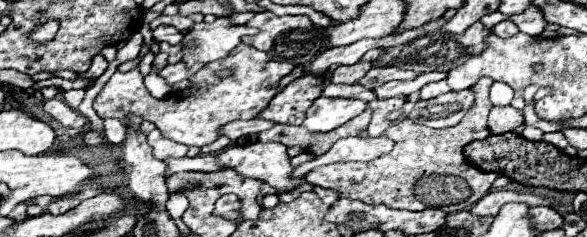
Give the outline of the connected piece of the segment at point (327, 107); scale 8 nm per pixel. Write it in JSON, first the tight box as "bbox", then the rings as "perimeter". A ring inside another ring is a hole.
{"bbox":[304,96,366,132],"perimeter":[[[320,96],[306,112],[304,126],[312,132],[330,132],[366,110],[366,102]]]}

